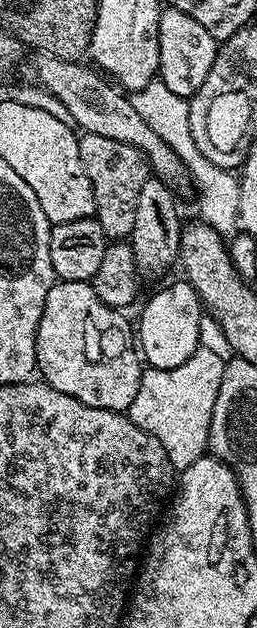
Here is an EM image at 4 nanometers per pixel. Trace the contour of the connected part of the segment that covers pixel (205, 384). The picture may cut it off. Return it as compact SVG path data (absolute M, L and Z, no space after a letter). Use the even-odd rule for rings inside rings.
M199 347L180 367L147 368L143 372L140 391L136 391L136 399L132 399L128 416L136 427L160 439L160 447L164 447L175 470L192 467L196 459L207 456L212 407L216 407L216 391L220 389L226 363L226 359Z

